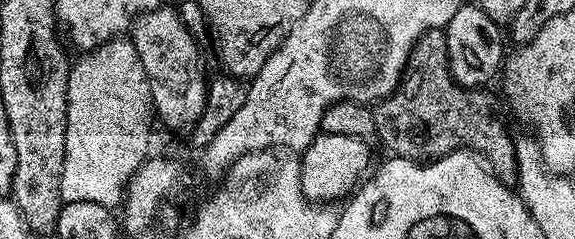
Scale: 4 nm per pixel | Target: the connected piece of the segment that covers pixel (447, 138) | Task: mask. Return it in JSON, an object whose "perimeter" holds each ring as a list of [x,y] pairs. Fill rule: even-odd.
{"perimeter":[[[429,29],[414,45],[413,51],[410,52],[410,57],[406,60],[406,68],[403,72],[402,80],[398,82],[398,88],[395,89],[389,97],[385,97],[382,101],[377,102],[377,104],[373,106],[372,112],[374,114],[374,132],[377,140],[382,140],[383,147],[391,149],[389,152],[395,157],[403,157],[409,161],[416,161],[419,163],[429,163],[431,161],[437,161],[439,157],[453,153],[455,149],[464,148],[473,151],[475,154],[481,155],[490,172],[493,173],[499,181],[504,182],[506,186],[513,186],[517,180],[517,157],[514,154],[515,138],[510,138],[510,133],[506,130],[505,123],[498,118],[498,113],[494,110],[493,99],[486,94],[486,91],[483,91],[481,88],[464,89],[455,82],[454,75],[450,72],[450,60],[446,58],[446,34],[442,29]]]}

